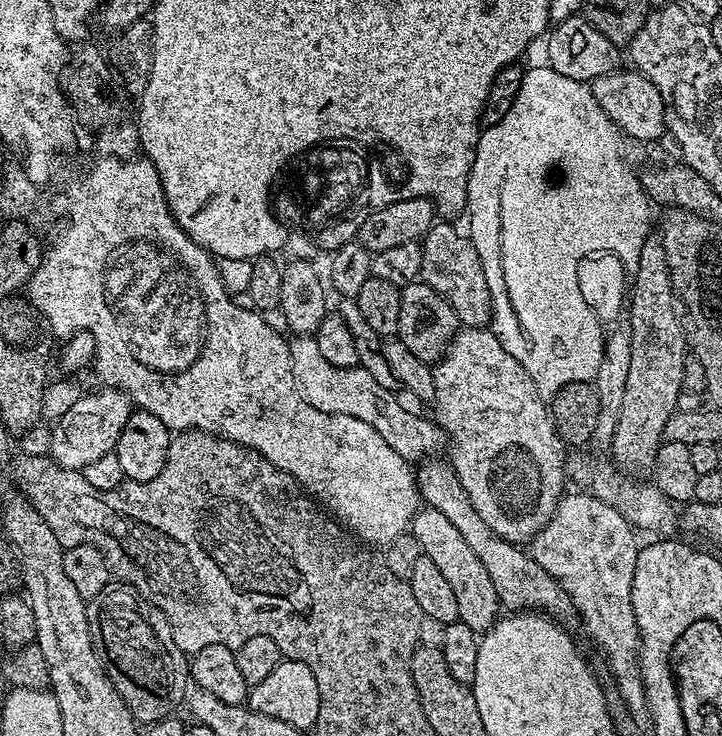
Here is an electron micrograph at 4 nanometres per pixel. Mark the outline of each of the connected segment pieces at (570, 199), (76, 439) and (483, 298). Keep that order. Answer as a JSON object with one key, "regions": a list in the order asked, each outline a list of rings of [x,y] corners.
{"regions":[[[[541,66],[541,68],[532,68],[524,77],[518,81],[518,98],[514,98],[514,106],[510,106],[510,111],[506,114],[506,118],[502,118],[502,122],[498,122],[494,126],[490,126],[492,132],[512,132],[512,136],[508,136],[508,140],[504,140],[504,148],[512,148],[512,160],[508,160],[508,188],[504,188],[504,244],[498,248],[498,256],[502,258],[500,261],[500,270],[505,274],[506,288],[509,290],[509,300],[513,303],[514,314],[518,316],[518,322],[524,332],[532,332],[532,340],[536,340],[536,352],[540,352],[540,356],[544,356],[544,384],[548,384],[548,388],[567,388],[569,384],[586,384],[595,381],[598,374],[598,366],[602,366],[602,354],[604,353],[604,341],[606,339],[605,325],[601,319],[596,316],[594,310],[586,304],[582,296],[582,291],[578,284],[578,266],[580,260],[586,259],[588,256],[596,255],[596,246],[600,246],[598,242],[612,242],[612,224],[616,224],[616,188],[618,188],[618,149],[622,147],[622,133],[616,127],[616,123],[608,117],[606,110],[602,110],[602,106],[598,106],[598,98],[594,98],[591,87],[583,80],[575,80],[574,78],[566,78],[562,74],[558,74],[553,68]]],[[[115,386],[101,389],[101,392],[92,392],[89,396],[88,393],[81,394],[78,402],[74,402],[74,406],[70,406],[70,410],[66,410],[66,414],[55,421],[56,429],[51,429],[50,455],[63,468],[83,470],[90,466],[90,462],[102,458],[102,454],[116,451],[116,443],[134,405],[130,397]]],[[[437,222],[432,225],[422,241],[423,283],[429,284],[454,310],[457,321],[466,328],[488,328],[492,322],[492,300],[487,289],[486,277],[482,272],[478,251],[469,237],[460,233],[452,222]]]]}

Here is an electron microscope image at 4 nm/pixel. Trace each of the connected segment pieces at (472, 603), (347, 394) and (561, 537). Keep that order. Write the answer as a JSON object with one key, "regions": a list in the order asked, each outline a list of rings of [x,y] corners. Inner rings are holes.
{"regions":[[[[427,506],[421,507],[412,520],[410,529],[424,548],[424,555],[442,570],[446,582],[454,586],[454,598],[458,601],[458,614],[466,626],[477,630],[487,630],[496,623],[502,612],[502,605],[498,598],[498,590],[494,590],[494,582],[490,582],[490,574],[486,574],[486,566],[470,550],[470,545],[458,529],[441,513],[441,511]]],[[[293,335],[288,340],[288,349],[292,359],[292,373],[305,400],[318,410],[328,412],[332,416],[349,416],[366,422],[366,426],[374,426],[386,443],[394,446],[398,454],[409,462],[420,462],[431,457],[432,452],[442,441],[442,433],[431,419],[423,415],[410,414],[402,410],[397,393],[386,390],[386,386],[378,386],[378,381],[365,368],[339,368],[322,358],[322,350],[318,350],[315,335]]],[[[576,492],[573,496],[572,493],[566,494],[560,499],[556,515],[550,518],[548,525],[530,542],[530,554],[536,559],[538,566],[542,566],[542,570],[546,570],[564,587],[572,599],[575,611],[580,611],[589,638],[600,646],[601,652],[608,659],[608,666],[612,670],[616,688],[620,691],[625,706],[632,712],[644,714],[649,711],[649,698],[640,669],[640,630],[632,597],[635,567],[638,566],[641,545],[636,544],[637,533],[626,517],[618,514],[614,506],[602,502],[595,494],[587,495]]]]}

